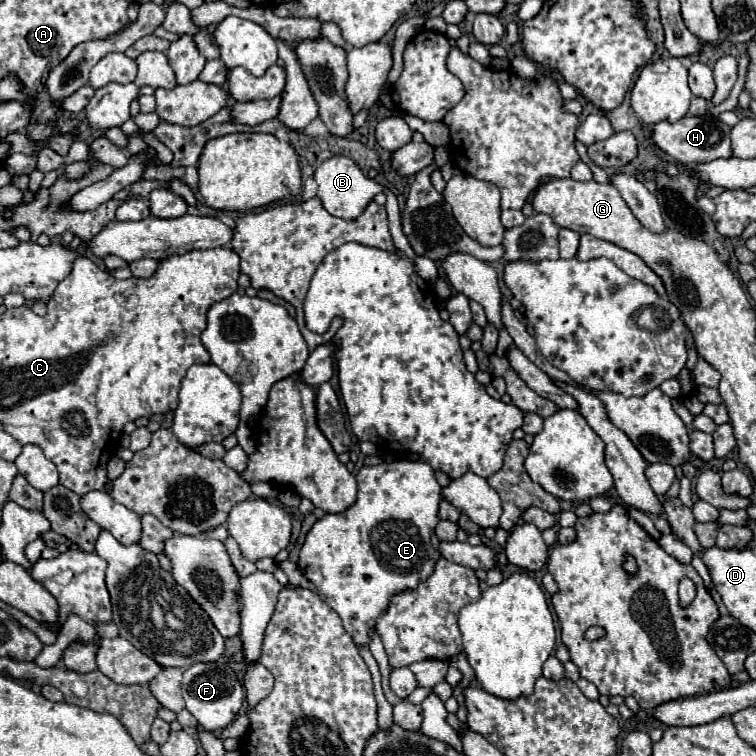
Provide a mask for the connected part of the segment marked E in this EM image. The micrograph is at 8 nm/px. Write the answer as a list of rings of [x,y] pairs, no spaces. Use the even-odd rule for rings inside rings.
[[[396,460],[376,466],[364,466],[356,474],[358,500],[340,514],[326,514],[310,528],[302,548],[298,566],[302,574],[314,584],[318,596],[342,618],[346,632],[356,646],[370,644],[370,632],[376,618],[388,608],[390,598],[404,590],[414,590],[424,582],[440,558],[440,540],[434,534],[438,518],[438,504],[442,488],[434,478],[434,470],[422,460]]]

